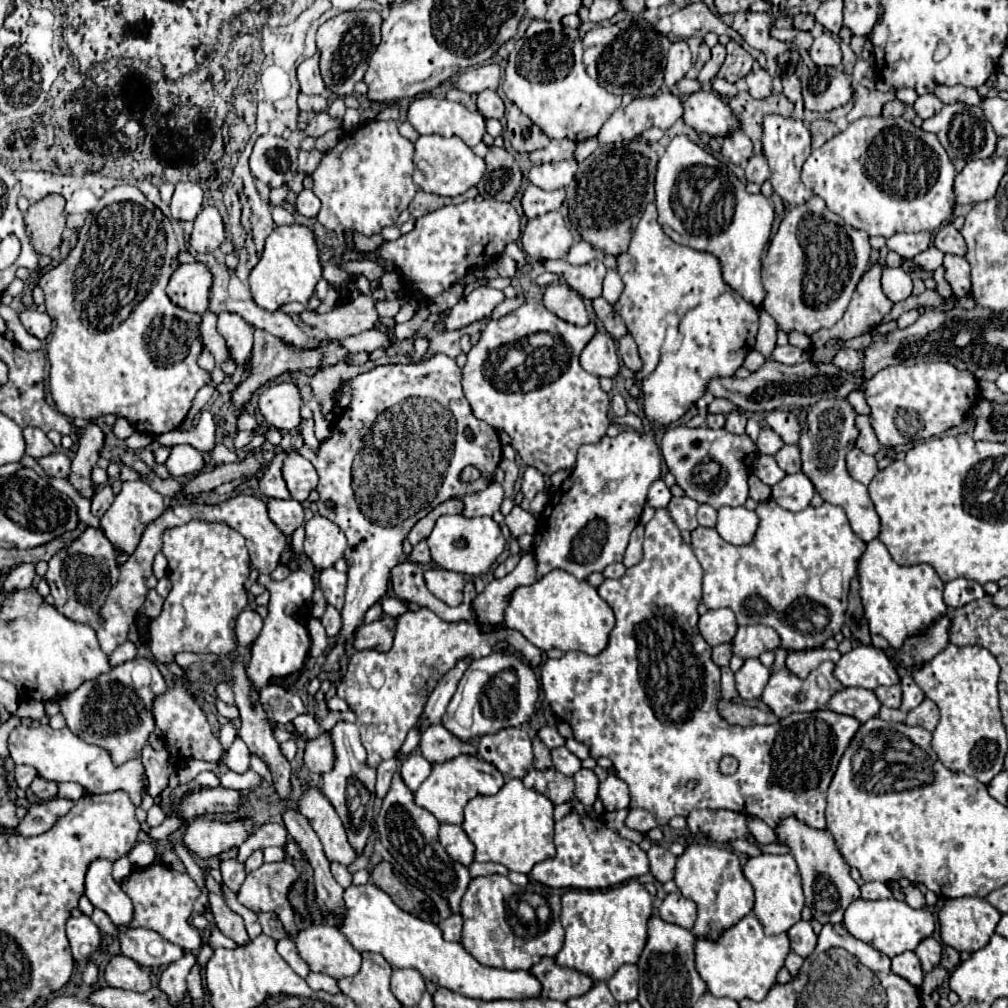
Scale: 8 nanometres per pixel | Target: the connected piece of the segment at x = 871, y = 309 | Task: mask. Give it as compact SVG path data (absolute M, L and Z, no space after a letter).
M871 264L871 266L865 270L865 274L861 276L861 280L859 280L859 284L857 284L857 288L855 288L855 292L853 292L853 298L851 298L851 302L849 302L849 306L847 306L843 318L841 318L833 328L817 330L817 332L811 336L811 346L813 346L813 348L823 348L825 342L831 340L831 338L837 338L837 340L851 340L851 338L857 338L857 336L861 336L863 332L867 332L867 330L871 330L871 328L875 328L877 324L883 322L883 316L889 314L891 308L893 308L893 302L891 302L891 300L883 294L883 290L881 290L881 274L883 274L883 270L885 270L885 264Z

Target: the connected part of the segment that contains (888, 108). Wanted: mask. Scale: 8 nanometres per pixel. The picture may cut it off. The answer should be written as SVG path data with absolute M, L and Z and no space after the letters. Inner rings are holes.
M893 100L893 102L887 102L887 104L883 106L881 116L883 116L883 118L889 118L889 116L901 116L903 110L905 110L905 106L903 106L899 100Z

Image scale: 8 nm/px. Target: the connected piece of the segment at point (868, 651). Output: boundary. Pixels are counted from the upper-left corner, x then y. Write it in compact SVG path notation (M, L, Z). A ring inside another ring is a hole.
M857 646L843 654L835 664L833 674L843 686L859 686L867 690L899 682L893 662L885 656L885 652L873 646Z

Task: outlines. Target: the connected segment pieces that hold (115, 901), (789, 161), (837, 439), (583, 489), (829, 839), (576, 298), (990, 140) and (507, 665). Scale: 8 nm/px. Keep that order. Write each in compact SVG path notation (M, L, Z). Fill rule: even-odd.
M95 860L85 878L85 896L95 908L103 910L113 924L129 926L133 920L133 902L111 876L109 860Z
M777 114L765 116L765 120L763 120L763 152L765 152L765 158L771 168L773 190L783 198L783 202L787 202L791 206L805 204L813 196L813 192L807 186L803 186L799 180L801 166L807 160L807 156L811 154L811 134L809 134L807 126L795 118L783 118Z
M827 398L811 404L807 410L807 418L803 422L803 430L799 436L799 450L801 450L801 470L813 482L815 492L829 504L837 504L845 510L853 532L863 540L869 542L879 534L879 516L875 506L869 498L867 486L853 480L845 468L845 456L853 450L859 430L855 426L857 412L849 404L847 398Z
M621 432L615 438L603 436L597 444L585 444L579 448L577 464L571 470L571 476L561 484L559 490L551 496L549 504L539 516L537 532L533 536L533 552L537 558L537 572L541 576L551 570L565 570L577 580L585 580L591 572L603 572L605 566L623 560L629 536L639 524L647 490L661 476L661 452L653 440L653 432Z
M795 816L781 818L781 822L773 828L777 834L777 844L789 846L789 854L795 858L801 878L803 878L803 892L807 898L807 906L821 924L839 924L843 920L843 912L851 900L859 898L859 886L851 878L851 868L841 854L833 834L829 830L817 830L807 826Z
M565 282L547 286L547 290L543 294L543 304L547 306L547 310L551 310L555 316L559 316L561 320L565 320L569 324L587 326L591 322L589 314L585 310L583 298L579 296L579 292L575 292Z
M949 104L939 114L925 120L923 130L937 134L937 138L941 140L941 144L947 150L951 160L961 158L961 160L969 162L969 160L977 160L977 158L989 158L995 152L995 144L997 144L997 136L979 106Z
M495 650L493 654L481 658L481 660L473 660L469 664L469 668L465 670L459 686L457 686L457 692L453 694L449 706L447 706L447 712L443 716L443 726L455 734L457 738L461 740L471 740L475 736L483 736L483 734L491 734L491 732L499 732L503 728L509 728L509 726L523 726L523 724L529 724L531 722L531 714L535 710L535 704L537 704L537 698L539 698L539 682L537 682L537 676L535 676L535 670L523 660L523 656L517 656L513 650ZM473 670L485 670L489 672L491 680L487 682L487 686L483 686L483 690L479 692L481 700L473 712L473 724L469 728L463 728L455 722L453 714L461 702L461 692L463 692L463 686L465 686L465 680L467 676L473 672ZM511 670L515 676L517 676L517 682L515 684L507 684L503 680L503 672ZM515 688L515 690L513 690Z

